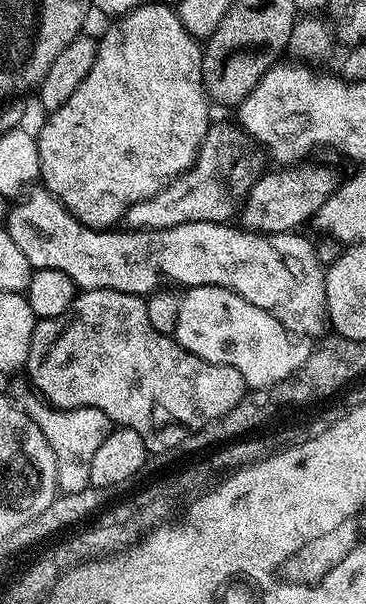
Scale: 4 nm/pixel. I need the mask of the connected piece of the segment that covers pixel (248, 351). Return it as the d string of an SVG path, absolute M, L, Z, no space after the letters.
M223 286L184 289L175 339L188 352L207 362L235 366L250 389L272 389L286 383L314 350L310 337L292 336L270 312L251 306L247 298Z

